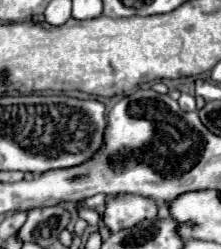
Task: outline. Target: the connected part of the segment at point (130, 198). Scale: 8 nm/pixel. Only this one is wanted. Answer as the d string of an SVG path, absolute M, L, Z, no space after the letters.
M117 194L107 200L107 214L103 214L103 222L111 232L133 228L137 222L151 220L157 216L157 204L151 198L133 196L133 194Z

